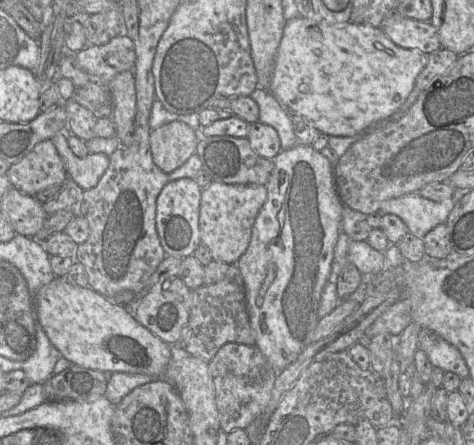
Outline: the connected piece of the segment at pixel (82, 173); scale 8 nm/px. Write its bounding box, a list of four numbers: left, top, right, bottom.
[50,129,109,190]

